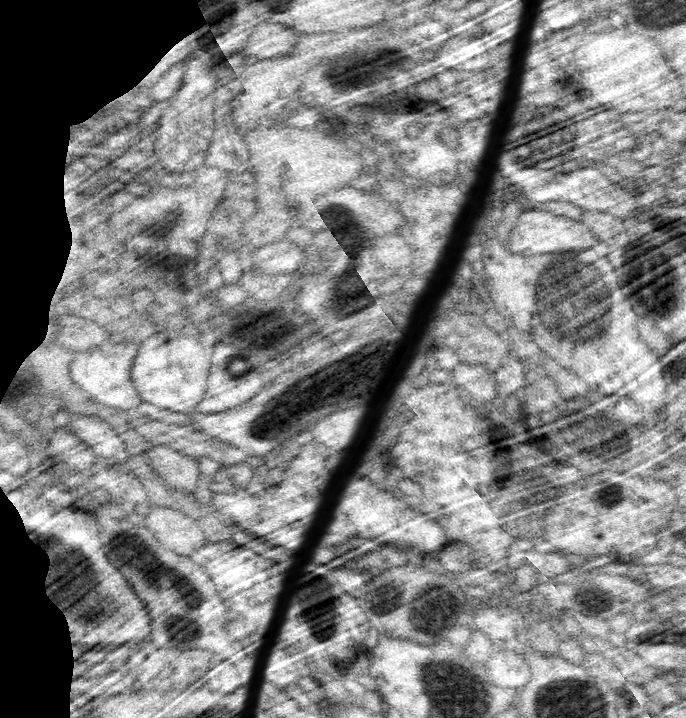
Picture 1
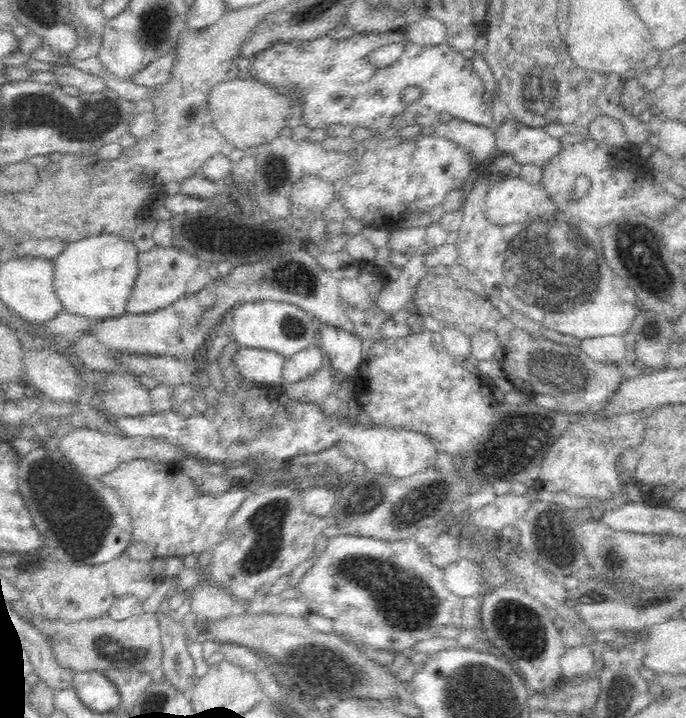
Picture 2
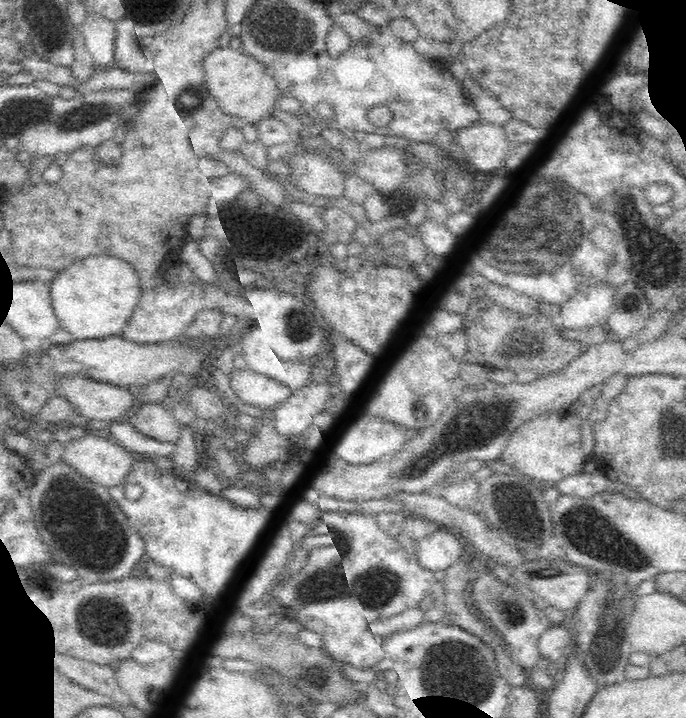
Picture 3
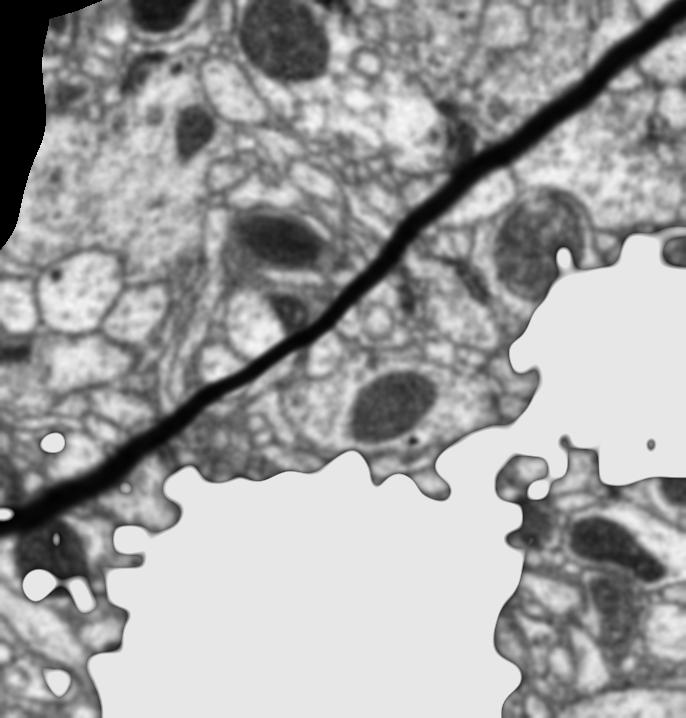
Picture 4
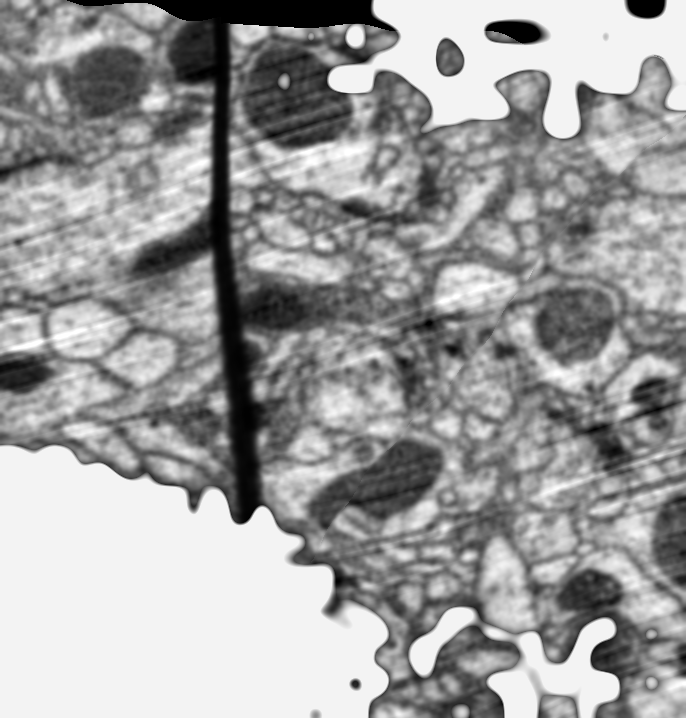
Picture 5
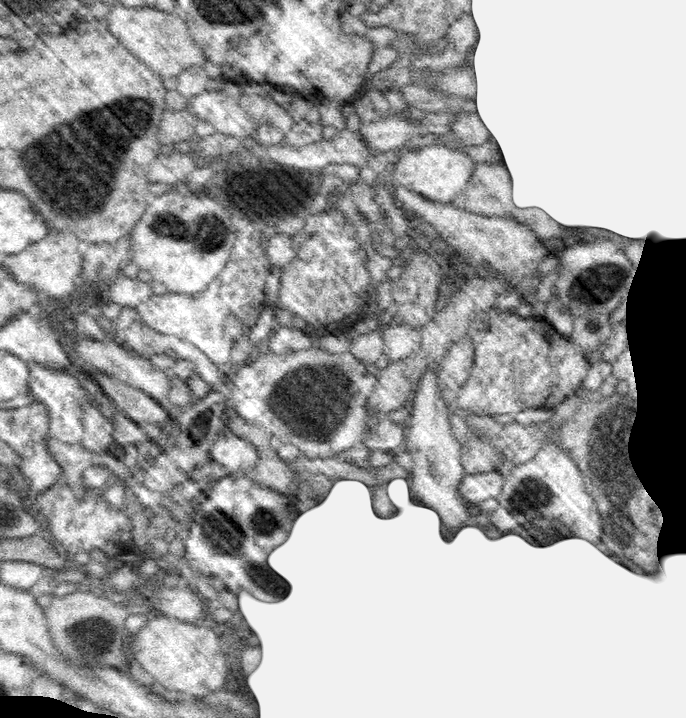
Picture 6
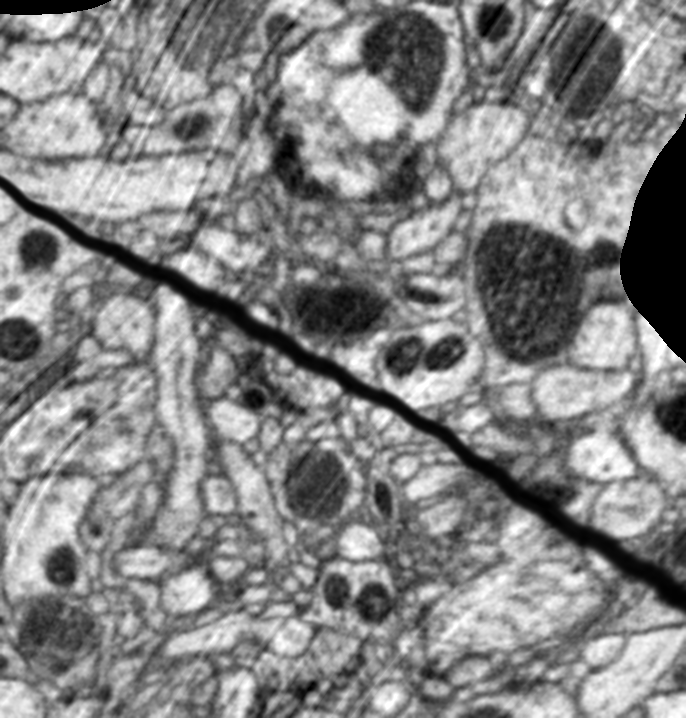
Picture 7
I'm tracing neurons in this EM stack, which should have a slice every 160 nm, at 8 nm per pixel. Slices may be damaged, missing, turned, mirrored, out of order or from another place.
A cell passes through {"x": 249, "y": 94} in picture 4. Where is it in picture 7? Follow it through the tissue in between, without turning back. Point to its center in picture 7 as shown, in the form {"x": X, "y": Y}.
{"x": 469, "y": 145}

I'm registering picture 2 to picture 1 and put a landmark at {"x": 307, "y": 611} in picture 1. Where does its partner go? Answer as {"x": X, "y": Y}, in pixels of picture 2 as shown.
{"x": 256, "y": 537}

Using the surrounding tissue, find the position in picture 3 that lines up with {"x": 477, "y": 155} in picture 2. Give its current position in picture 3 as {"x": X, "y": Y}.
{"x": 483, "y": 155}

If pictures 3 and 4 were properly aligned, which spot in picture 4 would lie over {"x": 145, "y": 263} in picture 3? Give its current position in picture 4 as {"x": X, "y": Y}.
{"x": 141, "y": 244}

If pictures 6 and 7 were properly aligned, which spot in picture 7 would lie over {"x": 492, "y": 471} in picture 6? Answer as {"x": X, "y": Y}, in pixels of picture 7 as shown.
{"x": 101, "y": 547}

